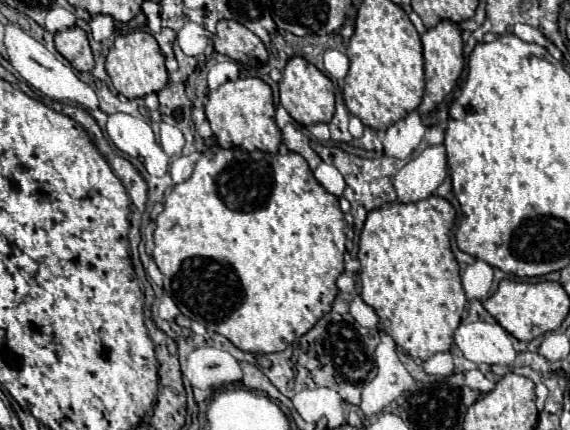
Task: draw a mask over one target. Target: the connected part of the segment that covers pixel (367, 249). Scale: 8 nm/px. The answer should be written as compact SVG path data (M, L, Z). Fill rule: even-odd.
M433 194L419 202L393 202L389 208L371 210L359 236L363 302L375 308L379 330L393 336L399 348L423 362L451 348L453 332L467 304L459 264L449 242L453 222L453 206Z

